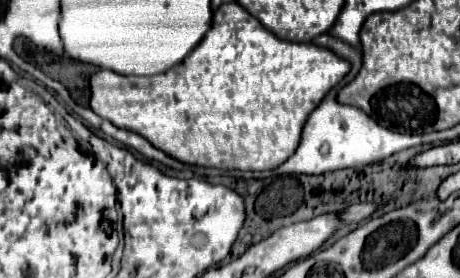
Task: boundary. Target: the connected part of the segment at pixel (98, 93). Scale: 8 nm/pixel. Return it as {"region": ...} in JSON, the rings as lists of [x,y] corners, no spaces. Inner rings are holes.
{"region":[[[227,2],[213,12],[211,28],[203,40],[175,68],[159,76],[123,76],[111,70],[95,72],[91,76],[91,108],[101,118],[141,134],[181,162],[221,170],[273,170],[297,150],[305,120],[349,70],[351,64],[329,48],[311,42],[281,40],[243,10],[243,6]]]}

